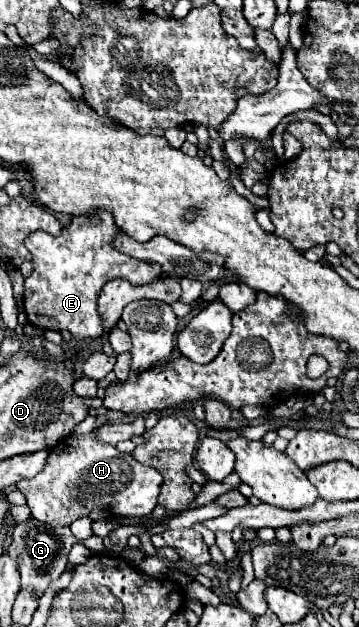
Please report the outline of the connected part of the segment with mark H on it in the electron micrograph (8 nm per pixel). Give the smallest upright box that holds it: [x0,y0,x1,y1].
[16,434,162,528]

